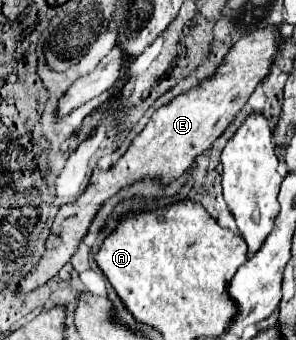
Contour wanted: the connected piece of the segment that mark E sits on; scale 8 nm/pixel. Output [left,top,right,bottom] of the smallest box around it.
[19,26,279,292]

